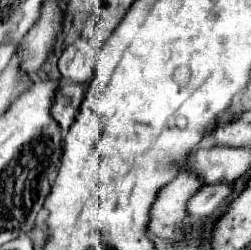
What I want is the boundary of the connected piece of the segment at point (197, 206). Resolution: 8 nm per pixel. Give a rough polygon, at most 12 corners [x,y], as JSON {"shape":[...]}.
{"shape":[[227,184],[199,188],[187,202],[187,218],[205,218],[231,194]]}

